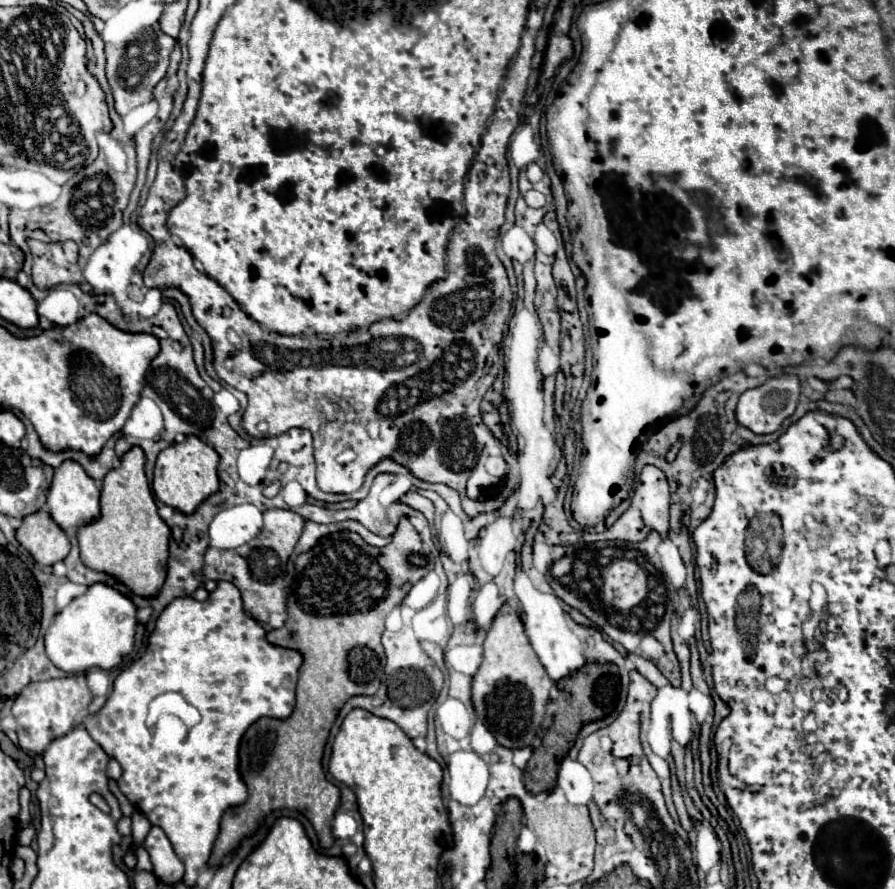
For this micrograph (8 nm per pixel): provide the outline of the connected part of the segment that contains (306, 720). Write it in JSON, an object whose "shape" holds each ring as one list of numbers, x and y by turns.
{"shape":[[402,518,396,532,392,534,392,542,384,548,374,548,362,540,358,532,334,532,322,538,312,550,300,554,294,562,294,584,288,594,288,620,284,624,284,632,268,632,268,642,294,648,304,654,304,662,298,676,296,686,296,706,288,720,280,722,254,722,240,744,240,770,244,782,248,786,248,800,232,810,226,810,220,822,220,836,214,844,214,852,210,858,210,866,218,866,226,852,234,852,242,838,250,836,256,826,262,822,266,814,278,808,292,808,302,812,314,826,320,846,330,848,334,844,332,836,332,820,334,812,340,804,340,790,332,782,326,780,322,770,322,752,328,740,328,732,350,696,364,694,370,696,378,690,380,678,384,674,384,648,380,644,380,636,384,632,384,620,394,606,398,606,408,590,424,578,432,570,428,562,428,554,424,554,420,534,414,530,408,518]]}

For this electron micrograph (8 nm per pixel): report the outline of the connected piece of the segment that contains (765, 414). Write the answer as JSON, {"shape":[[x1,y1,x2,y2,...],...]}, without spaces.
{"shape":[[784,374,780,378,768,378,762,386,746,390,740,396,738,406,736,406,736,420,742,426,746,426,752,432,756,432,756,434,774,432,774,430,780,428,780,424,784,422,784,418,788,418,788,416,794,414,798,398,800,398,800,380,798,380,798,376]]}

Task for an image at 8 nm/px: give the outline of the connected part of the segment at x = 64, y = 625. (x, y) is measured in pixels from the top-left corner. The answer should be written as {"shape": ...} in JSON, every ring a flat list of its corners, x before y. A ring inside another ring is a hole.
{"shape":[[96,582,54,616,54,622,46,632,46,654,66,672,82,672,94,666,112,670,118,668,122,658,134,648,136,626,134,602,116,588]]}

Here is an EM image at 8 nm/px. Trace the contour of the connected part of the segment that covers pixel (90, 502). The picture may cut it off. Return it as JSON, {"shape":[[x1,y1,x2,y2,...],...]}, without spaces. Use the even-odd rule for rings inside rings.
{"shape":[[64,460,52,476,48,498,46,498,46,510,54,518,54,522,64,530,76,530,82,524,88,524,100,516,100,488,96,482,86,474,86,470,76,460]]}

